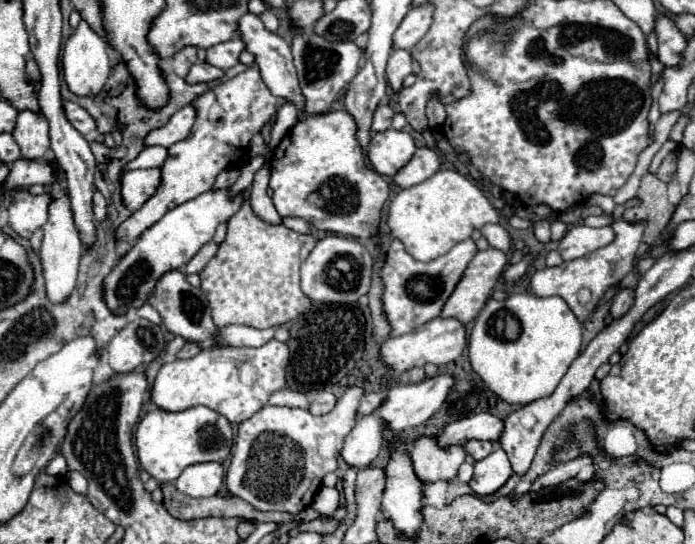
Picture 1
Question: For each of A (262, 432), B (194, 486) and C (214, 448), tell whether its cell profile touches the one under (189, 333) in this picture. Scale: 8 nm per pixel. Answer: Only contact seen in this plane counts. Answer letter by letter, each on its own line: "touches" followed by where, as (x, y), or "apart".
A: apart
B: apart
C: apart

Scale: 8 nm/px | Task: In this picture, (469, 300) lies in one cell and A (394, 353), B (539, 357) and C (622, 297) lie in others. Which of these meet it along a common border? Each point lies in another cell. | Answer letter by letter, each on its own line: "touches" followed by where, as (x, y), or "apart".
A: touches (457, 319)
B: touches (479, 312)
C: apart

